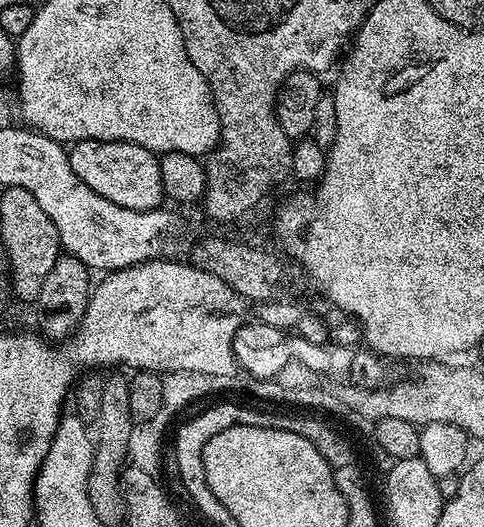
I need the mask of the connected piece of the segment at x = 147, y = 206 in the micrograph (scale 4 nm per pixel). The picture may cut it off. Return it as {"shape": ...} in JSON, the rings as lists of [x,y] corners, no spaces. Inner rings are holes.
{"shape":[[[77,141],[70,146],[69,163],[77,178],[119,208],[149,212],[164,204],[159,157],[128,141]]]}

